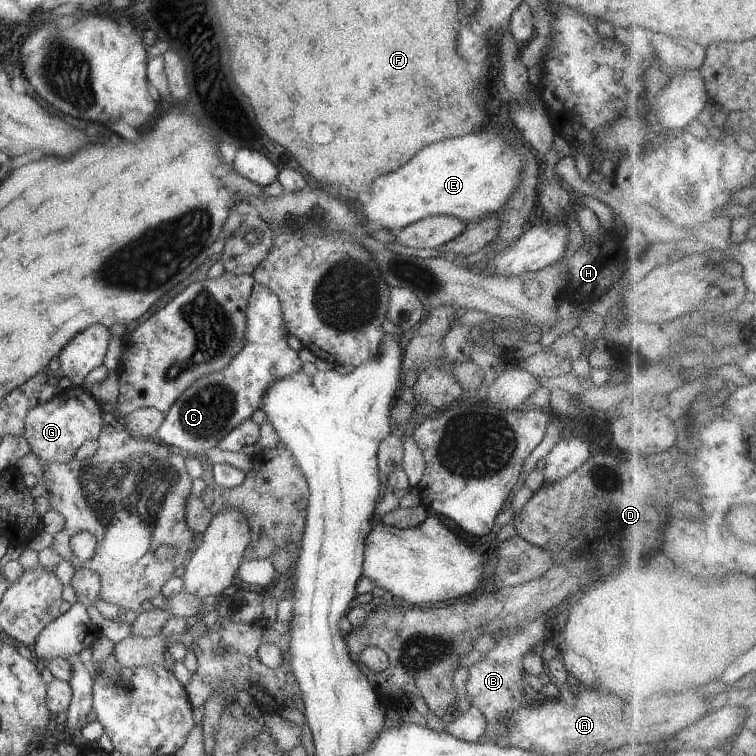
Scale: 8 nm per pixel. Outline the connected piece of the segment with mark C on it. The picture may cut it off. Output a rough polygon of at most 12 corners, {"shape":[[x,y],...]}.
{"shape":[[255,282],[242,352],[199,378],[155,439],[214,453],[303,368],[279,298]]}

